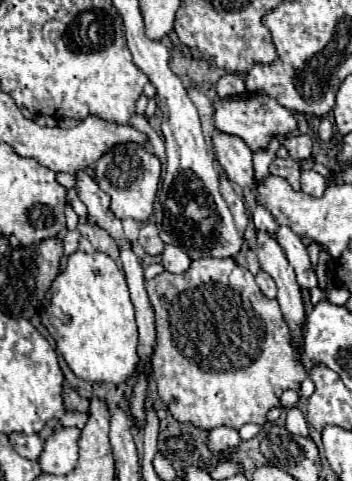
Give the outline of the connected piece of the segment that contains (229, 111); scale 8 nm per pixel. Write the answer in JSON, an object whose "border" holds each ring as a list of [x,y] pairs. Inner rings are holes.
{"border":[[[247,94],[215,102],[215,128],[225,130],[227,134],[237,134],[251,150],[259,150],[269,144],[271,136],[289,134],[291,130],[295,130],[297,120],[293,112],[285,110],[279,102],[273,102],[273,98],[269,98],[267,94]]]}

